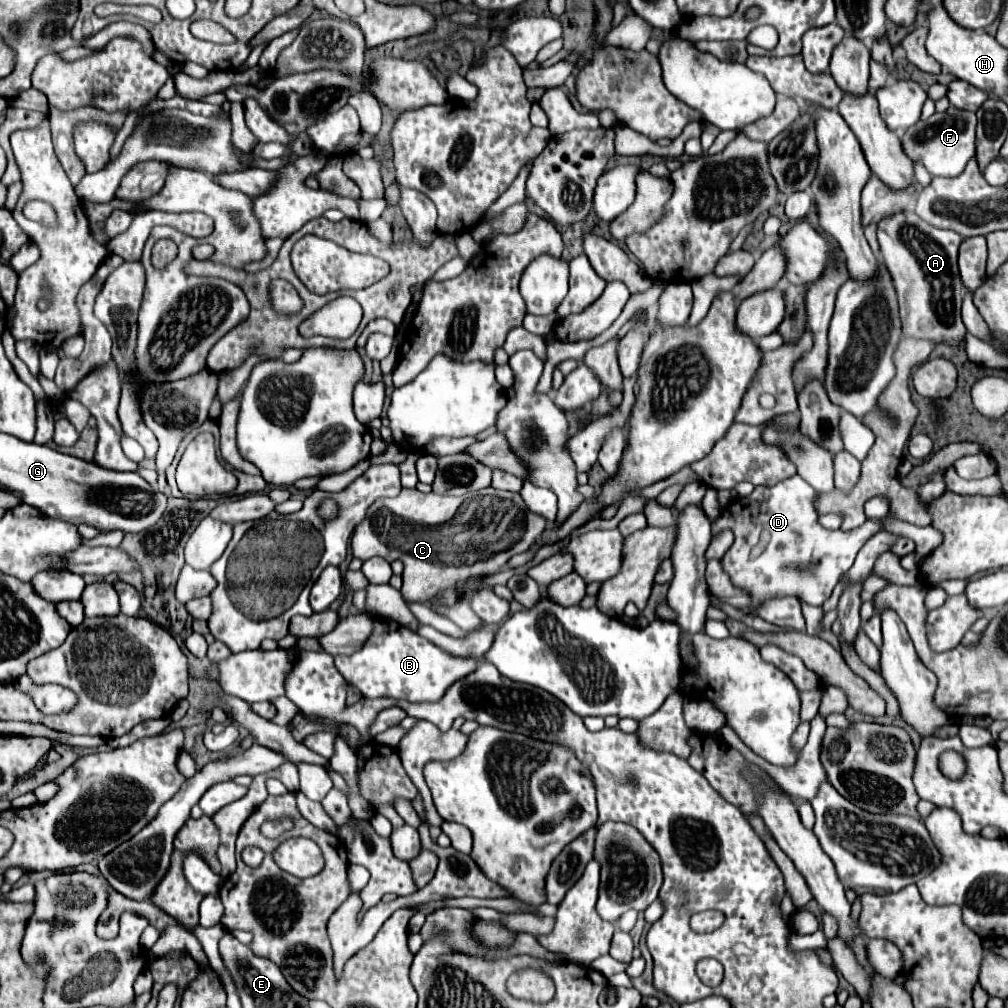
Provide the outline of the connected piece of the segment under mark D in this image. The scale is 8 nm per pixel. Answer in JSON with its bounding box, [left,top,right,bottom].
[712,475,884,605]

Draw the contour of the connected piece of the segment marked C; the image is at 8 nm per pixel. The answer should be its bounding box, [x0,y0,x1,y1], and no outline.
[352,487,548,603]

